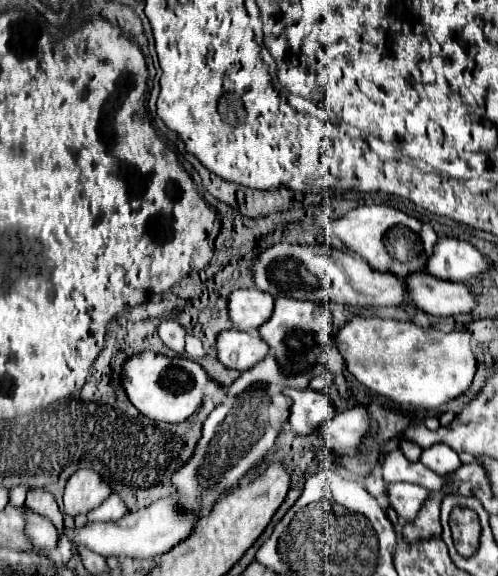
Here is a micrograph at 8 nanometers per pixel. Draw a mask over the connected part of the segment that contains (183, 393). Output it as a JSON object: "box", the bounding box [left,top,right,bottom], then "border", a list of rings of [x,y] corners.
{"box":[122,351,210,423],"border":[[[146,351],[126,361],[122,381],[128,393],[128,399],[134,403],[134,407],[142,415],[154,421],[180,423],[180,421],[186,421],[202,405],[204,387],[208,385],[210,377],[196,361],[190,361],[184,357],[172,359],[166,355],[156,355],[156,353]]]}

